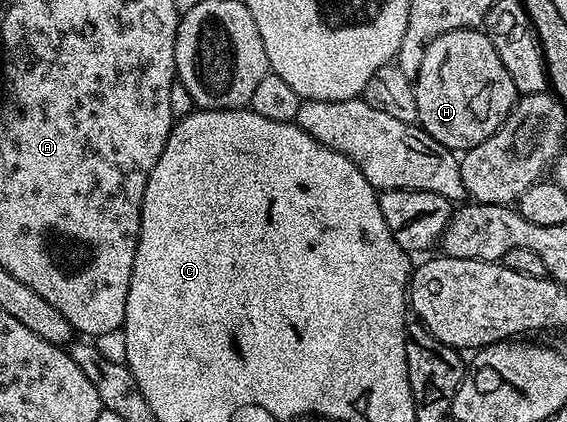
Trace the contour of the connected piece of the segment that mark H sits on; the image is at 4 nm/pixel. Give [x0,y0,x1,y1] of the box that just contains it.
[415,28,518,152]

